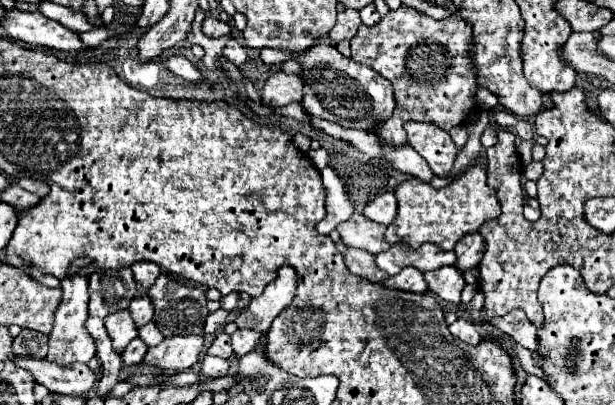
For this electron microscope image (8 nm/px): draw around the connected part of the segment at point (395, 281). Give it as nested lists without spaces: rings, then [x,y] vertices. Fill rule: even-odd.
[[[403,268],[399,274],[389,276],[383,284],[389,286],[389,288],[395,288],[395,290],[417,292],[417,294],[423,294],[423,292],[427,290],[427,284],[425,284],[425,278],[423,278],[423,272],[417,270],[417,268]]]

